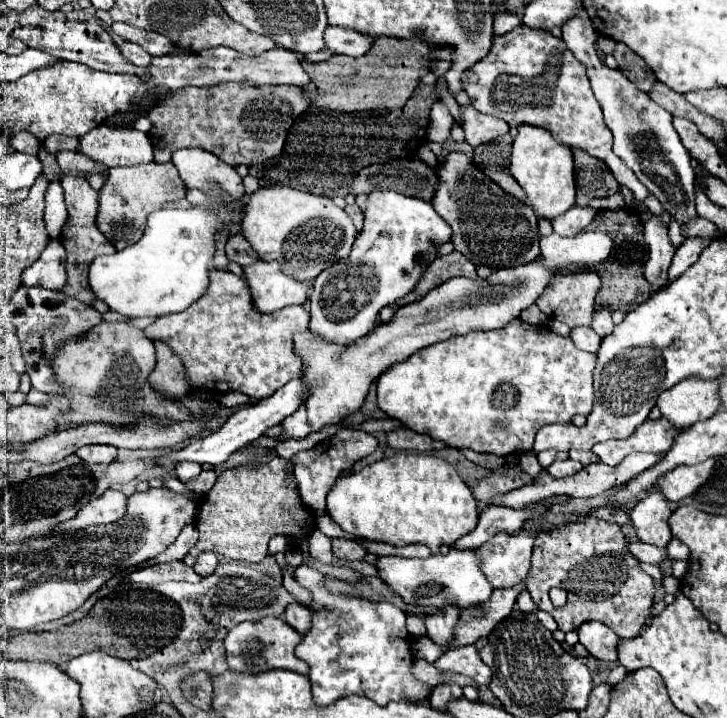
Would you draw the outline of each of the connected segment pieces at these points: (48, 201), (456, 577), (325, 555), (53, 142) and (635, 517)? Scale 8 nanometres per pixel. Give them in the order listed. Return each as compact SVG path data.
M51 182L45 198L45 224L51 238L59 238L63 224L67 222L67 210L63 202L63 190L59 182Z
M451 550L447 556L433 554L429 558L399 558L399 556L381 556L377 560L379 574L401 598L409 604L445 608L447 604L457 606L459 610L477 606L489 600L493 586L487 576L481 572L481 558L477 550Z
M313 530L309 538L309 552L313 552L315 558L321 558L321 562L333 562L331 540L323 532Z
M51 135L43 141L46 150L51 154L56 154L62 149L75 151L79 145L79 139L63 135Z
M653 490L647 498L639 500L631 510L629 518L641 542L665 548L671 540L669 528L671 508L659 490Z

